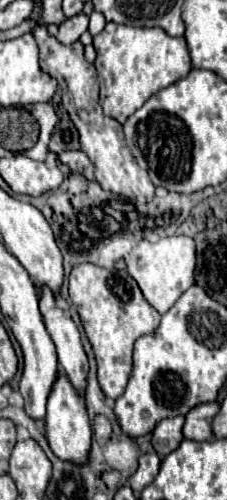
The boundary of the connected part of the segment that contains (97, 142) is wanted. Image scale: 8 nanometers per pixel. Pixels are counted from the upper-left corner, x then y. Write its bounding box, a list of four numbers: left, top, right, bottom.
[33,28,155,202]

